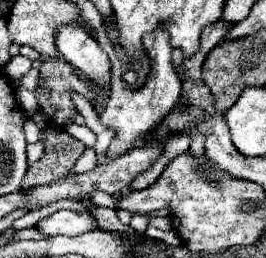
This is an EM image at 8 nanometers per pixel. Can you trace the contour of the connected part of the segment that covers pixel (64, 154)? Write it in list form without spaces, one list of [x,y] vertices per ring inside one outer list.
[[[45,127],[45,155],[29,165],[27,175],[23,179],[23,189],[33,187],[33,185],[45,185],[51,183],[53,179],[65,177],[75,161],[81,157],[85,145],[65,131],[55,131],[55,127]]]

